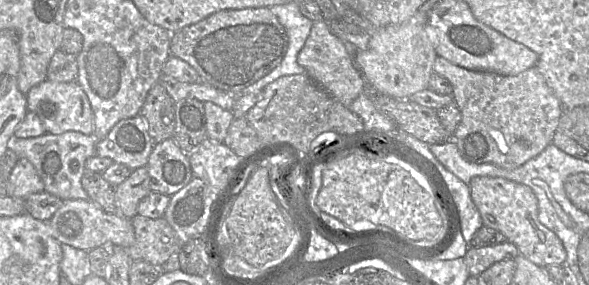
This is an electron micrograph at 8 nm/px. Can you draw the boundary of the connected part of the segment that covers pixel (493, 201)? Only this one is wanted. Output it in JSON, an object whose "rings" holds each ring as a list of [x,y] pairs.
{"rings":[[[478,176],[469,183],[472,200],[477,207],[485,227],[501,232],[507,241],[513,243],[521,255],[540,267],[550,265],[565,265],[567,252],[559,237],[545,227],[538,219],[538,200],[533,190],[523,184],[502,177]]]}

